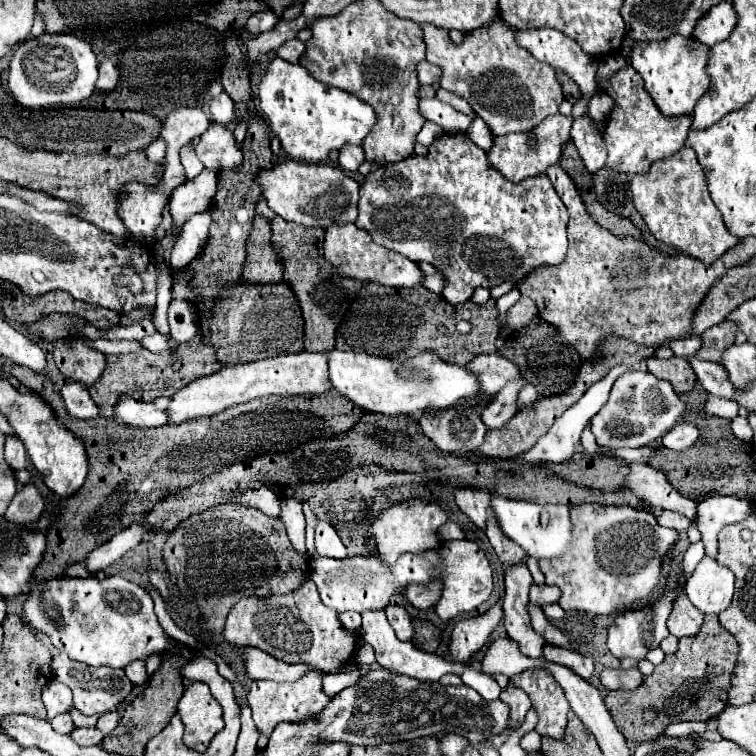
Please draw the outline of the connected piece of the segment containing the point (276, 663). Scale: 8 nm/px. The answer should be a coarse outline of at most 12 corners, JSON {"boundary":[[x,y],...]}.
{"boundary":[[240,648],[254,680],[300,680],[308,664],[288,664],[258,648]]}

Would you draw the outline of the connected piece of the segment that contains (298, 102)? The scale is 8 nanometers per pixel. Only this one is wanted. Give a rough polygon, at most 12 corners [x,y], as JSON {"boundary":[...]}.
{"boundary":[[278,56],[258,98],[290,158],[326,162],[377,120]]}

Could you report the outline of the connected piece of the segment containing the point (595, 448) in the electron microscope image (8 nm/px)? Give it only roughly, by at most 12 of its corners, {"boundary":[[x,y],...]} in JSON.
{"boundary":[[590,428],[582,432],[582,452],[602,454]]}

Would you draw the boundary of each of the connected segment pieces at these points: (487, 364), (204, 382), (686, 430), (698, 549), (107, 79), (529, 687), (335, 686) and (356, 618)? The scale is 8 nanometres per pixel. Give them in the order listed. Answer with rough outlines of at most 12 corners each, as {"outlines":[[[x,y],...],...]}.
{"outlines":[[[480,354],[468,368],[484,396],[520,376],[502,354]],[[326,352],[228,364],[172,396],[170,424],[332,390]],[[678,422],[664,438],[662,446],[686,450],[698,440],[698,428]],[[702,541],[692,544],[682,561],[684,586],[705,554]],[[104,58],[98,64],[96,90],[110,92],[118,86],[120,70]],[[544,668],[514,676],[538,712],[536,732],[562,738],[570,704]],[[360,668],[344,674],[326,674],[322,678],[324,692],[336,696],[360,678]],[[342,612],[338,618],[346,630],[360,628],[358,612]]]}

